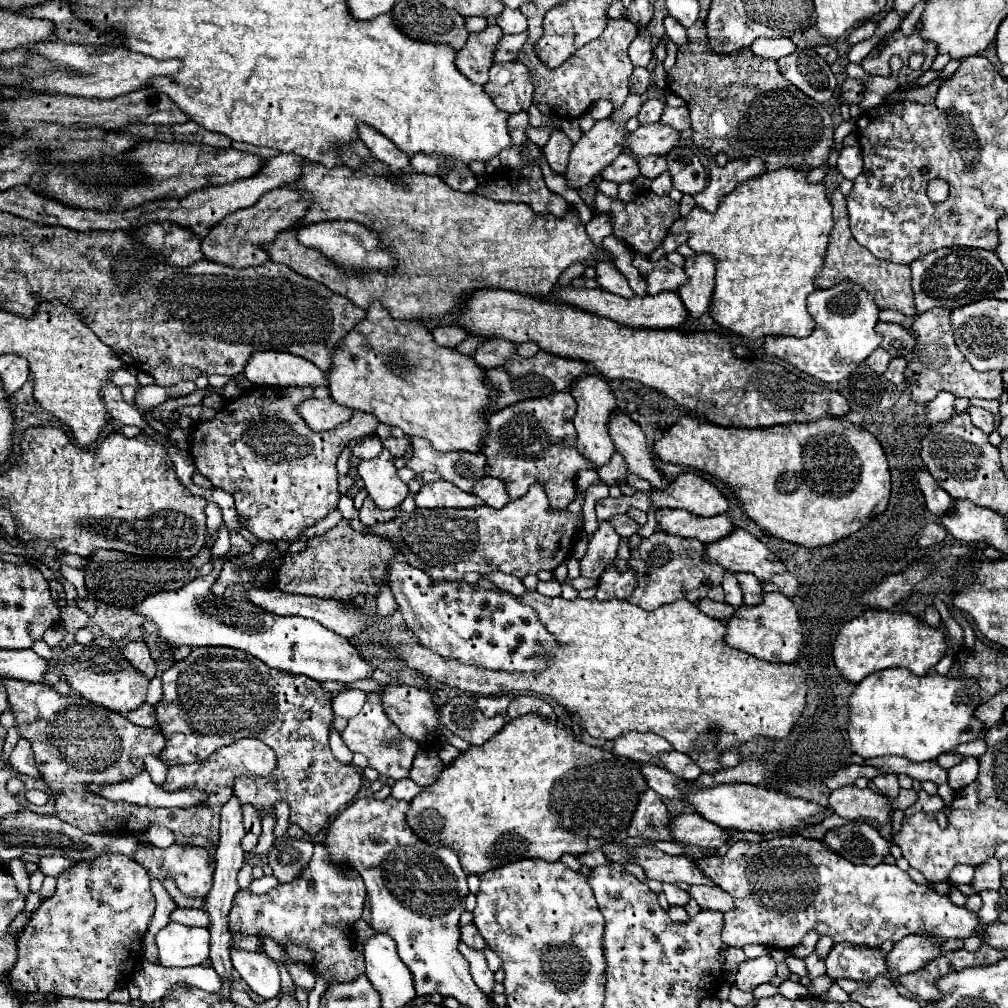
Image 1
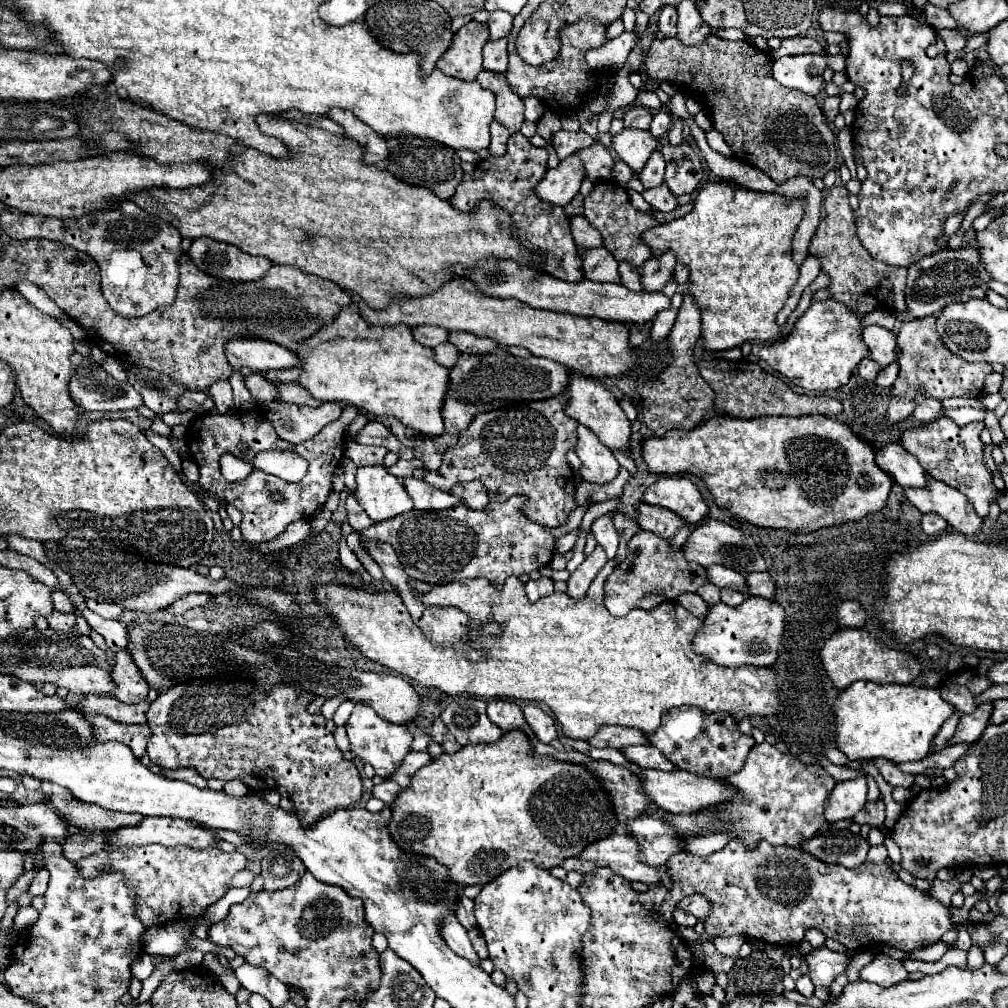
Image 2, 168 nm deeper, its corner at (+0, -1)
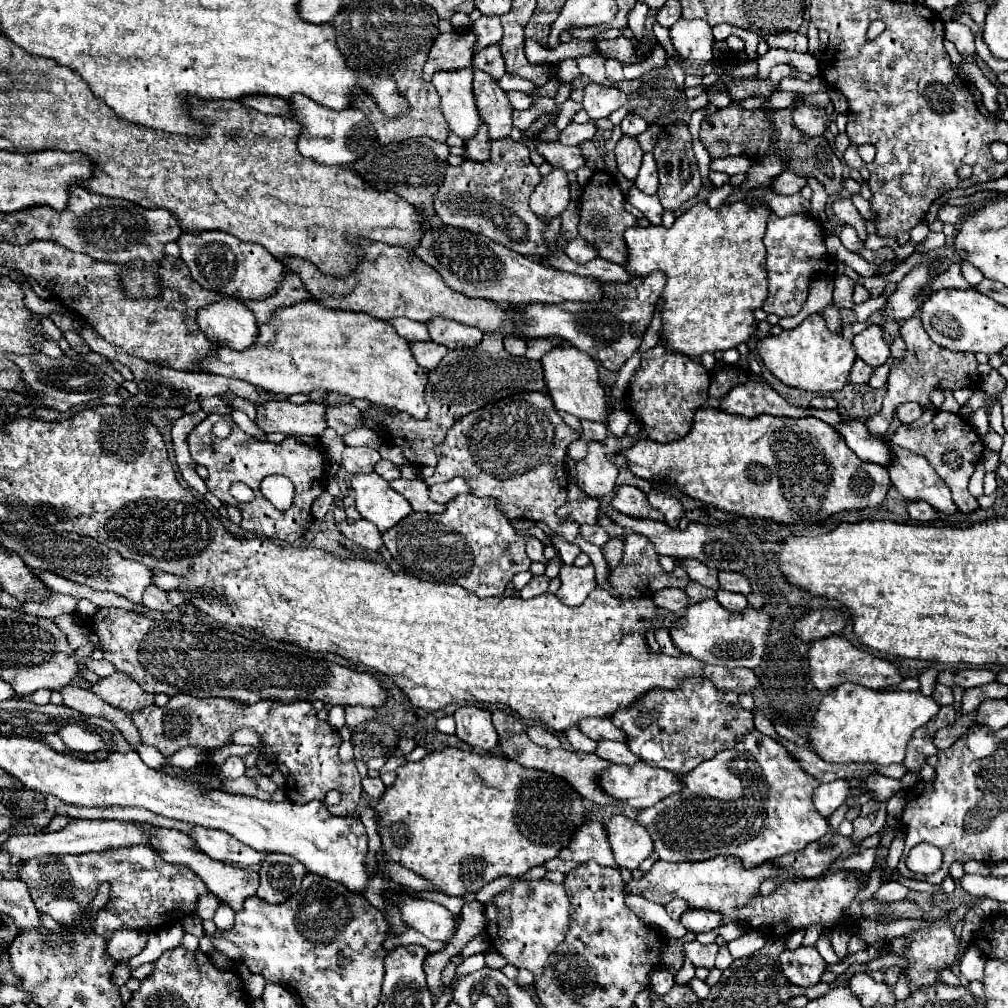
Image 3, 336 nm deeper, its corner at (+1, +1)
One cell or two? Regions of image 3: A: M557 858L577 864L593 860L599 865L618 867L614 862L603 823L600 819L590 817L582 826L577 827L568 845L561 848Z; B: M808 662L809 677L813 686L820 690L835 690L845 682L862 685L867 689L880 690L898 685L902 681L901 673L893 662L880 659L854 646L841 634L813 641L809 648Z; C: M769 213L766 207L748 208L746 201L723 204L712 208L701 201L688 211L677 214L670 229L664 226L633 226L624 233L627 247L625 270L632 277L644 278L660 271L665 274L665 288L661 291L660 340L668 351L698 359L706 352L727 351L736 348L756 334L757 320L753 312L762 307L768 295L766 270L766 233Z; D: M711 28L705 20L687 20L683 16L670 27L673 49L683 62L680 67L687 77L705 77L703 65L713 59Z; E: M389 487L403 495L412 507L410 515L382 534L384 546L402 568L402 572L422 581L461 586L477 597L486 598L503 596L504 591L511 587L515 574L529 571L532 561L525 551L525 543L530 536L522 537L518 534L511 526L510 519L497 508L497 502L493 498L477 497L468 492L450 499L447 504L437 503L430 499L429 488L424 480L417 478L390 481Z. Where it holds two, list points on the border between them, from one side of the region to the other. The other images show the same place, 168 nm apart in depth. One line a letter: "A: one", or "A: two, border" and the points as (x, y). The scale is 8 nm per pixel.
A: one
B: one
C: one
D: one
E: two, border (445, 504), (444, 510), (439, 513), (412, 512)

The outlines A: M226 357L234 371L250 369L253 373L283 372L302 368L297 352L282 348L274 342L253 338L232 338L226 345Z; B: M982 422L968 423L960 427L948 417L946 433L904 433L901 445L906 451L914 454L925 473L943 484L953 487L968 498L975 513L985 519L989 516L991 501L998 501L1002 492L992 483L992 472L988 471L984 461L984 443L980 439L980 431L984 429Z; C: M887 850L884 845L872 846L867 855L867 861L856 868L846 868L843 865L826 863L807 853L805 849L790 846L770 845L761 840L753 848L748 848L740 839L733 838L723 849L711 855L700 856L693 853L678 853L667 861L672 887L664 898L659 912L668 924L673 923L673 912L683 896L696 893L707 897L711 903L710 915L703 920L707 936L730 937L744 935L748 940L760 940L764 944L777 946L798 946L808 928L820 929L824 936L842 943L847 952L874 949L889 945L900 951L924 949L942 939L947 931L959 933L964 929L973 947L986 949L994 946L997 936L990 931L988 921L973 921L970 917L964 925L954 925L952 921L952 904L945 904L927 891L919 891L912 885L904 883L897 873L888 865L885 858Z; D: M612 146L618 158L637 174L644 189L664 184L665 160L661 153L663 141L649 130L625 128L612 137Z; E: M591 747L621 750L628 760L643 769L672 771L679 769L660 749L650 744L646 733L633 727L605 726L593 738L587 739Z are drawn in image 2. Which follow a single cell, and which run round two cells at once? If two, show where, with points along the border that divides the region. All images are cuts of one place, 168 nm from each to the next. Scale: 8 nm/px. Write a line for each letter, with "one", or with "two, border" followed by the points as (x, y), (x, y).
A: one
B: one
C: one
D: two, border (659, 149), (647, 159), (645, 165), (637, 174)
E: two, border (649, 744), (626, 746), (621, 750)

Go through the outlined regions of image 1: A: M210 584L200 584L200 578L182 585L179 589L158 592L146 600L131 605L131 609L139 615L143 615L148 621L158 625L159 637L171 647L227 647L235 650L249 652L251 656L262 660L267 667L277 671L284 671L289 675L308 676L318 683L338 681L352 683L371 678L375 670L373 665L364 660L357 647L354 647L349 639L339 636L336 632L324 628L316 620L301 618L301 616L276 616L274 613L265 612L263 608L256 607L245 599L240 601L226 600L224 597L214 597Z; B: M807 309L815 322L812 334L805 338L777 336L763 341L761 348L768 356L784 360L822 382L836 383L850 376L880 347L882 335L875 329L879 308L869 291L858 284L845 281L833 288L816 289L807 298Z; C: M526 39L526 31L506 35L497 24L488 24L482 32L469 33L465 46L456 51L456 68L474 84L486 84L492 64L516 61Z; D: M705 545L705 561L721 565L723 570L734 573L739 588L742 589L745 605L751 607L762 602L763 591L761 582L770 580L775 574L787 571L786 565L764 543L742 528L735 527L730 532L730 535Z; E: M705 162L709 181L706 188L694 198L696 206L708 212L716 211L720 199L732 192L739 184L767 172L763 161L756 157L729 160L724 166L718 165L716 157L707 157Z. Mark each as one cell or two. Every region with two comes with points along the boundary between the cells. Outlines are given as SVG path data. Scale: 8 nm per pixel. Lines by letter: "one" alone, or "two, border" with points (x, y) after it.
A: one
B: one
C: two, border (503, 34), (493, 50), (494, 62)
D: two, border (734, 574), (739, 572), (750, 573), (760, 583)
E: one

